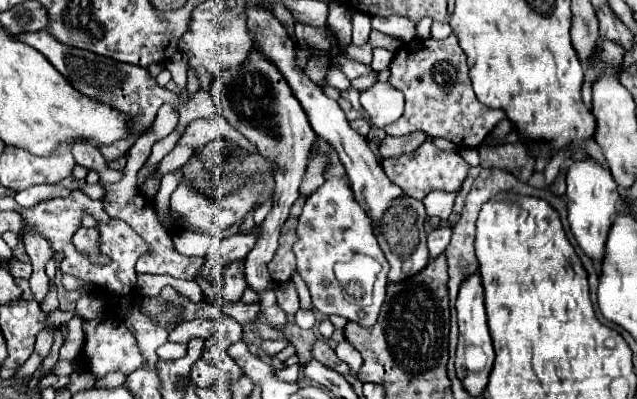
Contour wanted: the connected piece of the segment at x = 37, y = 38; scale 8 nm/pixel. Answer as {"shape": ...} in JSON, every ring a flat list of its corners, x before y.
{"shape":[[41,29,41,31,35,31,35,33,23,33,19,35,17,39,25,41,27,45,35,47,39,53,43,53,51,65,79,91,83,93,85,97,89,99,95,99,99,103,105,103,109,105,111,109,117,109,119,113,123,115,129,115,131,117,131,125,135,129,137,135,129,135,127,139,119,139,111,145,99,145,99,151,101,155,107,159,107,161,115,161,123,155,127,155,127,151,131,149,131,145,139,139,139,133,147,131,151,127,151,123,155,121,155,115,157,115,157,109,165,103,173,105,175,111,179,111,179,95,173,93,171,89,167,87,161,87,157,85,157,81,149,75,149,71,145,67,139,67,139,65,129,65,129,63,119,63,119,61,113,61,109,57,103,57,103,55,95,55,91,51,83,51,83,49,71,49,67,45,61,45,59,41,55,41,55,37,49,35,47,29]]}

